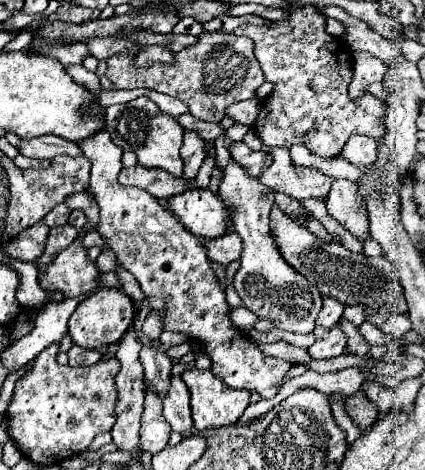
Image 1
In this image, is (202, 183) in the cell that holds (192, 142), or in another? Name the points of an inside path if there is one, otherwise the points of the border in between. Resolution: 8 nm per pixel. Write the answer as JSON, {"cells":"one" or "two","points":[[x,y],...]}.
{"cells":"two","points":[[195,178],[207,154]]}

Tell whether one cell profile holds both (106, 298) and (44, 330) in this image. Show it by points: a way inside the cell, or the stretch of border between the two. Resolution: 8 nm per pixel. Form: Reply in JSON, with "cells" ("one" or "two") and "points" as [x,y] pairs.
{"cells":"two","points":[[68,334],[68,324],[71,315],[79,306],[79,303],[81,303],[81,301],[84,301],[89,296],[89,294]]}

